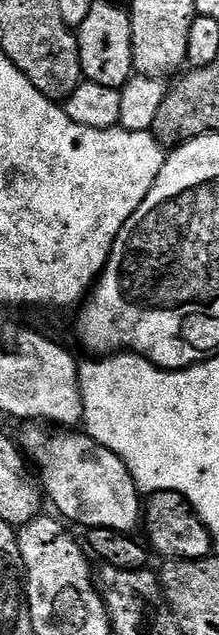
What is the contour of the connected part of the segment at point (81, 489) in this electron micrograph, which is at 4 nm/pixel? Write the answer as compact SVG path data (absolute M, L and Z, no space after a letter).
M44 427L26 428L22 447L29 456L34 455L42 467L43 490L61 511L59 514L65 520L81 523L84 529L109 527L125 533L135 532L135 527L139 528L142 523L142 495L128 466L113 451L95 443L86 433L75 435L72 429L56 429L51 435L47 431L49 428Z

